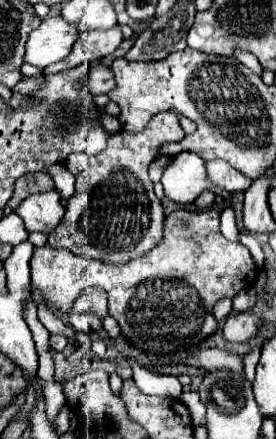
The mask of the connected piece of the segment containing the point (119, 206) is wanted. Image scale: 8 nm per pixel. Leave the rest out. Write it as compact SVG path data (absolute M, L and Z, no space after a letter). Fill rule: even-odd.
M163 111L163 113L157 113L149 121L145 131L141 131L137 135L129 135L127 131L119 131L117 135L111 135L107 141L107 147L97 155L89 155L83 165L81 165L81 153L71 155L69 165L67 165L69 171L75 177L79 177L81 171L87 173L89 181L91 181L91 189L87 189L83 193L75 193L75 195L81 195L81 219L79 219L79 223L77 223L77 219L71 219L71 217L69 217L69 221L73 221L73 225L67 223L67 203L65 203L65 215L63 215L61 223L55 227L55 231L49 235L49 245L57 247L57 249L69 249L69 251L77 249L77 255L83 255L89 259L99 259L99 261L109 263L109 265L123 265L123 263L151 251L161 241L165 213L163 213L161 201L153 193L153 183L151 183L147 171L149 171L151 161L157 157L157 149L163 143L181 141L183 137L185 137L185 131L179 123L179 117L173 111ZM71 227L81 229L81 241L77 243L77 247L73 247L73 243L71 243Z

